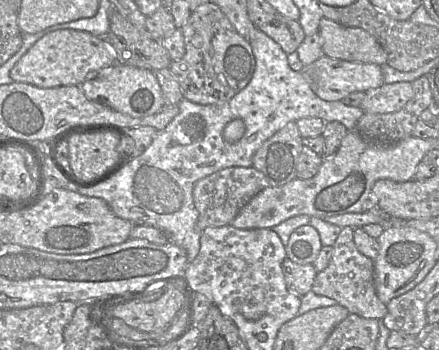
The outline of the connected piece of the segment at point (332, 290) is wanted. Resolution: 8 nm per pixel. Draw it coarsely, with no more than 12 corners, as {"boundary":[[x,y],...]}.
{"boundary":[[342,228],[312,289],[349,313],[382,320],[374,261]]}

